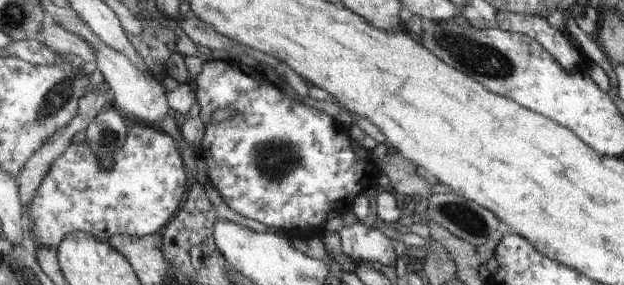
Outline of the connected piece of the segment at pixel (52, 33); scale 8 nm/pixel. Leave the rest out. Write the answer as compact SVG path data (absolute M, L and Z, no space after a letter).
M50 21L42 25L40 31L43 35L43 43L54 51L55 54L81 57L82 63L89 68L93 67L96 58L94 47L81 39L78 35L67 31L58 25L53 25Z

